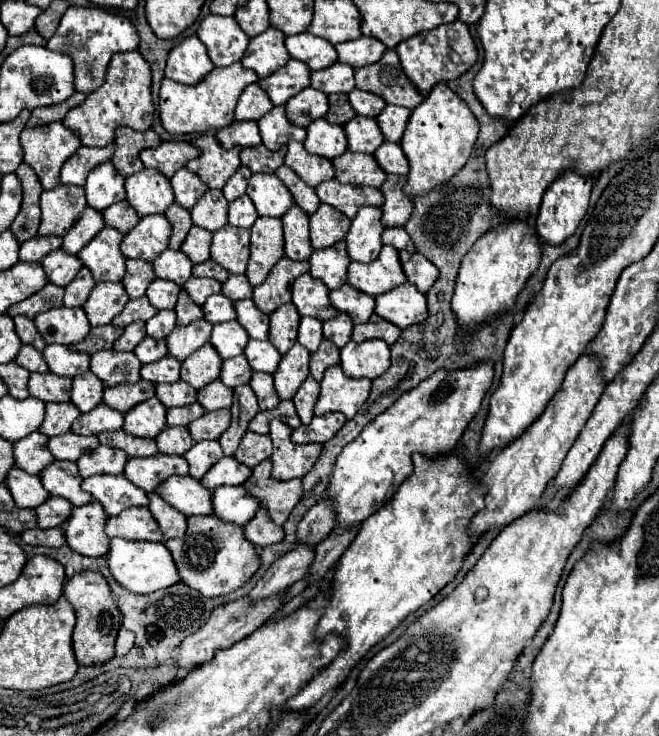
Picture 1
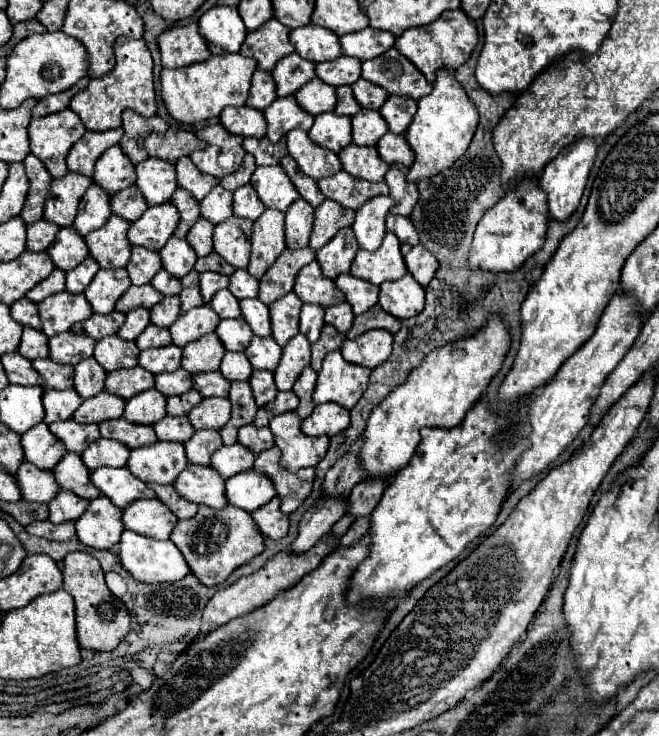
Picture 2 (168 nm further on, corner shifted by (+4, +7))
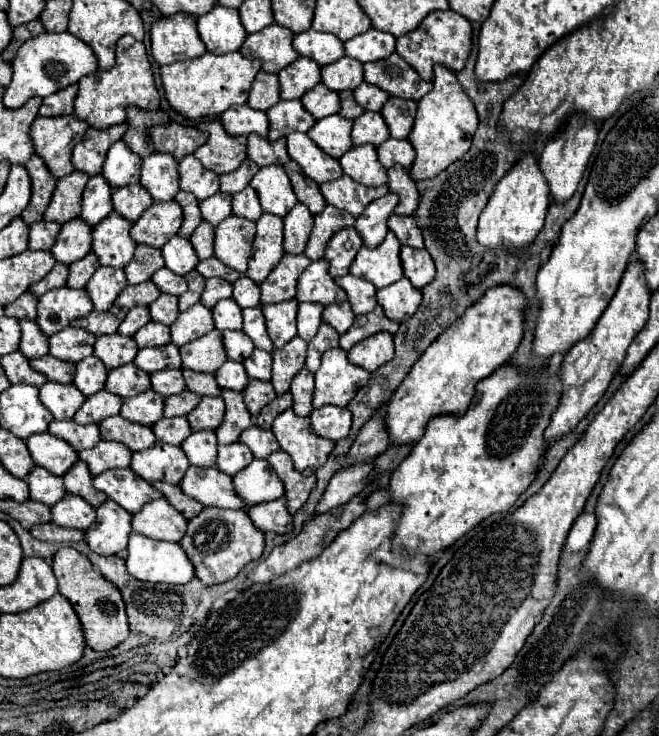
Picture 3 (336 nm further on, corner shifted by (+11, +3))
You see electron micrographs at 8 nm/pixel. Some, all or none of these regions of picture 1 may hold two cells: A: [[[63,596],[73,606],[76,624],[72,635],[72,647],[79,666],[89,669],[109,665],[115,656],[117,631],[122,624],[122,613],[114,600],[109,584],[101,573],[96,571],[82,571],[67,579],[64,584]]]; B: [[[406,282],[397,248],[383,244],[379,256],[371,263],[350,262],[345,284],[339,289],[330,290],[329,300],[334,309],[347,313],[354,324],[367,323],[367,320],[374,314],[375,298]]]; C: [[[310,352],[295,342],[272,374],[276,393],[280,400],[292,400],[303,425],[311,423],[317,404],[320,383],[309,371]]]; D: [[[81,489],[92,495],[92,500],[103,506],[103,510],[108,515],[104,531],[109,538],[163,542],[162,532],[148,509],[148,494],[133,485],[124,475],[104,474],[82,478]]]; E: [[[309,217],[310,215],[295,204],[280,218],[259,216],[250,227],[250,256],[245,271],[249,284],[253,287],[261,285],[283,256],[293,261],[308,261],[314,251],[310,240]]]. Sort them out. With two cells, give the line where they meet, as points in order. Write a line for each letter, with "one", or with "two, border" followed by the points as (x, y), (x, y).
A: one
B: two, border (346, 282), (360, 290), (374, 298)
C: two, border (309, 375), (302, 381), (292, 399)
D: two, border (147, 506), (128, 506), (117, 514), (108, 516)
E: two, border (280, 218), (283, 231), (284, 255)

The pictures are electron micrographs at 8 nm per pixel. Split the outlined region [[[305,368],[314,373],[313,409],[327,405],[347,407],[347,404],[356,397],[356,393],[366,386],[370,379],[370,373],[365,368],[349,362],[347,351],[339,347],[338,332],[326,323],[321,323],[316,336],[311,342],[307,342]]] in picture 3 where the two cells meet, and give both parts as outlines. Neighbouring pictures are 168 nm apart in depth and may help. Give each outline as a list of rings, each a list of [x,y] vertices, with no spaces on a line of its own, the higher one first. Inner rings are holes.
[[[321,323],[316,336],[307,342],[305,368],[315,373],[321,366],[321,358],[329,348],[339,347],[339,335],[330,324]]]
[[[336,347],[324,352],[314,379],[313,409],[327,405],[347,407],[356,393],[366,386],[370,373],[350,363],[347,351]]]

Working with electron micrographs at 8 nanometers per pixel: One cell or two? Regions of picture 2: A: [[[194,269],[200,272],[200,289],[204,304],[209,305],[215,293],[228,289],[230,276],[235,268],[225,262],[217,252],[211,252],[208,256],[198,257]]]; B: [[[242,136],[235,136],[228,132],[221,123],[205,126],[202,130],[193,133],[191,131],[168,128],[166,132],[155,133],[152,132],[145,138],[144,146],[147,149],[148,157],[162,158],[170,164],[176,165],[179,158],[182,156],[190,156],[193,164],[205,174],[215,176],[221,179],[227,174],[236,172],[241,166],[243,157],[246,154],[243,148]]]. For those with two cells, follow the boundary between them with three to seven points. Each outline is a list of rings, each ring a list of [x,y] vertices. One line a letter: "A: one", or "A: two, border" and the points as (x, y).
A: two, border (200, 273), (209, 270), (218, 271), (229, 276)
B: two, border (195, 134), (205, 145), (189, 155)

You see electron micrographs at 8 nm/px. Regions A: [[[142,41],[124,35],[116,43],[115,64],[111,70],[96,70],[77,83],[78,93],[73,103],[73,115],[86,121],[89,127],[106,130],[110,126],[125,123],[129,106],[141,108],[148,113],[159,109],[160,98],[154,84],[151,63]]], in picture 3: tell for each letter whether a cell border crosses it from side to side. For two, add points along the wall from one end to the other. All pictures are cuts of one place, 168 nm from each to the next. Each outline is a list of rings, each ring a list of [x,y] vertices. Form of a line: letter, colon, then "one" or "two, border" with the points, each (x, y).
A: one

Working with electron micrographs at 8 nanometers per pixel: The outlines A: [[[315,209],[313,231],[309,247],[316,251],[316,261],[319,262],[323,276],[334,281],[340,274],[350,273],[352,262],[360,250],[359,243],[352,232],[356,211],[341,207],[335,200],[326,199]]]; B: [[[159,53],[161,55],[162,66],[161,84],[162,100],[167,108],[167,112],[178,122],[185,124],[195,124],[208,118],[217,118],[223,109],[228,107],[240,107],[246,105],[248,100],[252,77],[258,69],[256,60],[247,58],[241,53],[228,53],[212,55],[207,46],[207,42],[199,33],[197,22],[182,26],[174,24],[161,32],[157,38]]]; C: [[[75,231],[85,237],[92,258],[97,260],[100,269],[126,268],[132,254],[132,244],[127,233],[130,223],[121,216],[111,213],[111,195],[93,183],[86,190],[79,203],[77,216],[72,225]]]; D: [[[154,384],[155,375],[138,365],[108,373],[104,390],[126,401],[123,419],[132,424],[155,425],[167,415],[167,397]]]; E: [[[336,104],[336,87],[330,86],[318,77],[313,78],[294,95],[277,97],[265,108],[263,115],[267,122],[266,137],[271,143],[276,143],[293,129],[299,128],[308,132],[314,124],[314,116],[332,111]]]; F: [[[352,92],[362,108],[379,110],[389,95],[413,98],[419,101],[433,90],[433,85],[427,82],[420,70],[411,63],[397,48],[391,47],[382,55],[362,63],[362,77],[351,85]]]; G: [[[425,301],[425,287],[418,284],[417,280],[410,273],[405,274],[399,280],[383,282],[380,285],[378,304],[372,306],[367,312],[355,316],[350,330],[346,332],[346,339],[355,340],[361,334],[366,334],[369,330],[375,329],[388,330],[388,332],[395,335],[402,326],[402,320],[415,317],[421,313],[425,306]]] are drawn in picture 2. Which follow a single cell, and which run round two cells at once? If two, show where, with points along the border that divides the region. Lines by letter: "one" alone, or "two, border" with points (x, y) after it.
A: two, border (351, 227), (343, 227), (326, 243), (315, 250)
B: two, border (211, 54), (202, 61), (196, 61), (185, 66), (164, 67)
C: two, border (112, 214), (102, 225), (92, 229), (84, 236)
D: two, border (153, 387), (133, 395), (126, 401)
E: two, border (294, 95), (298, 105), (313, 116)
F: two, border (361, 77), (380, 85), (389, 94)
G: two, border (378, 302), (386, 311), (401, 320)

